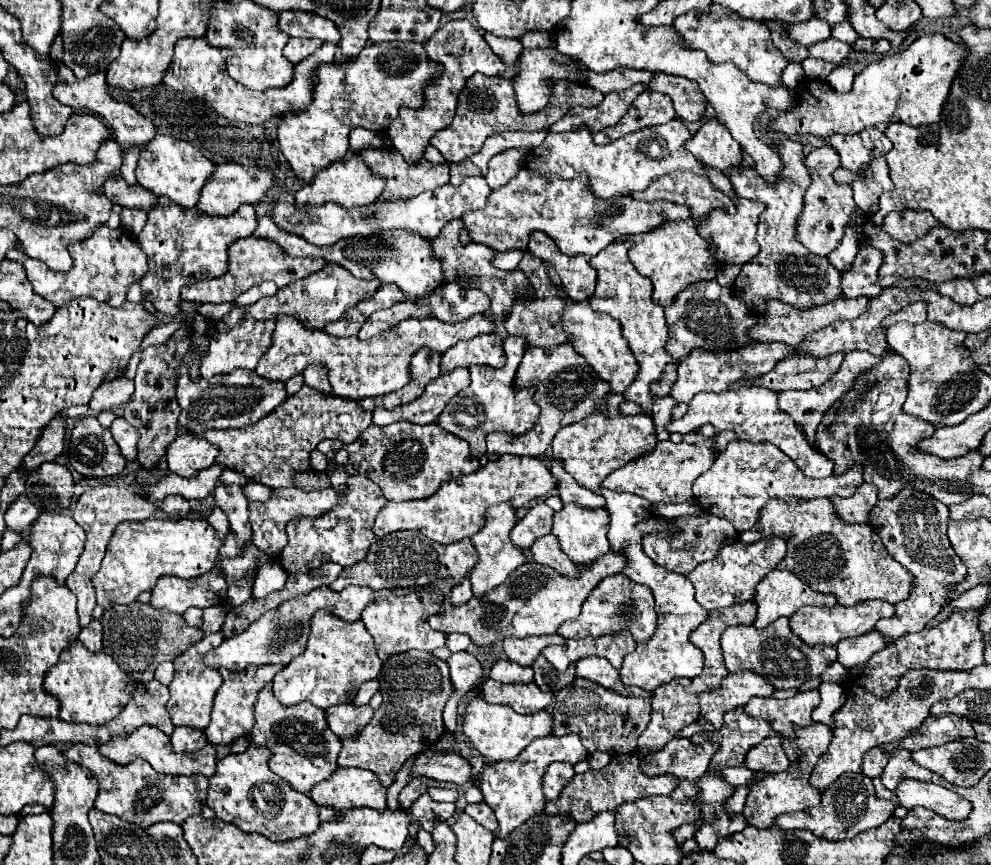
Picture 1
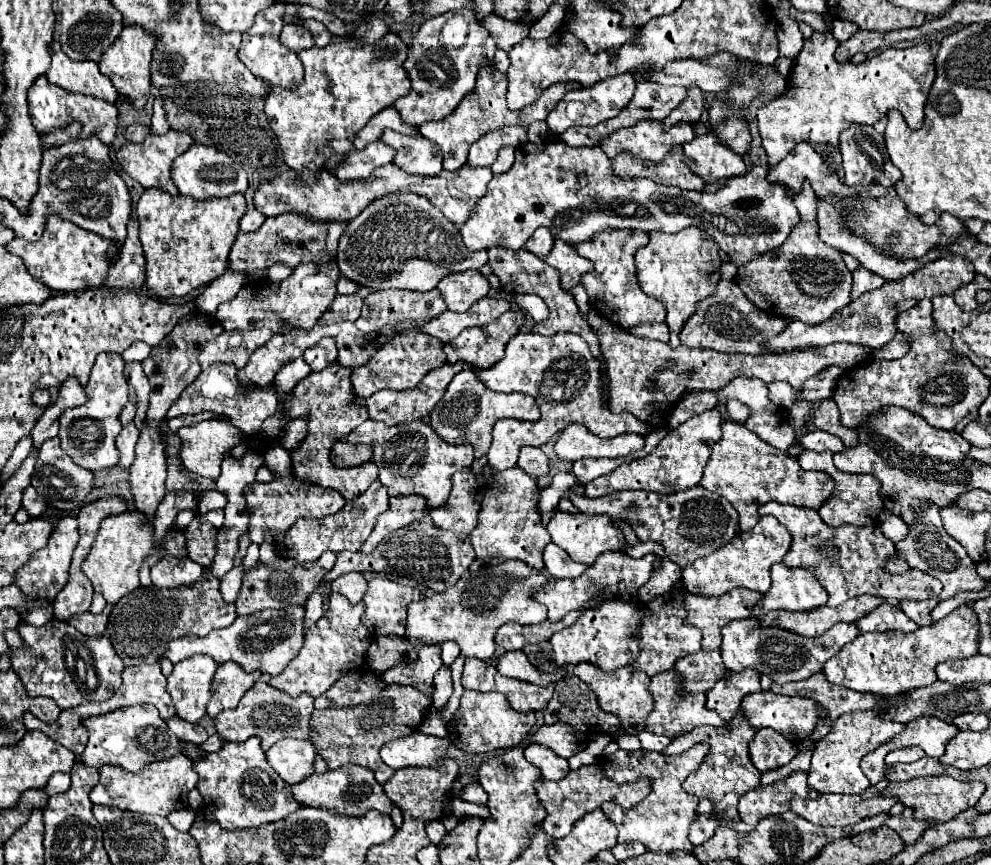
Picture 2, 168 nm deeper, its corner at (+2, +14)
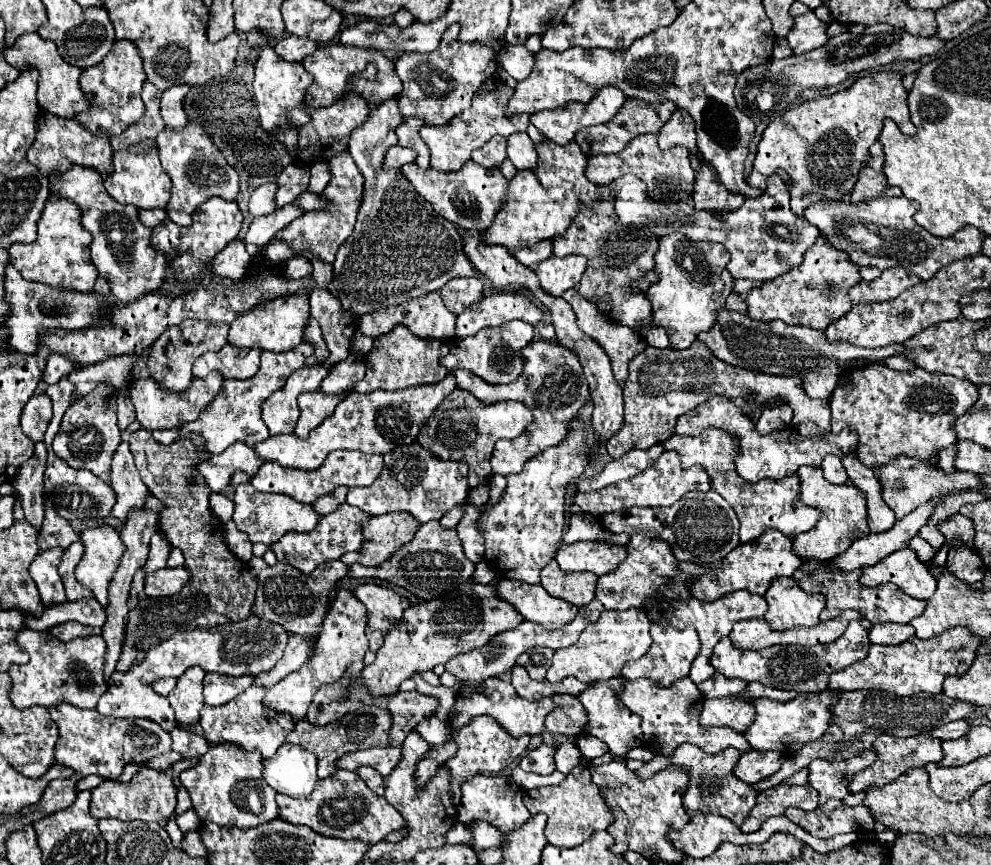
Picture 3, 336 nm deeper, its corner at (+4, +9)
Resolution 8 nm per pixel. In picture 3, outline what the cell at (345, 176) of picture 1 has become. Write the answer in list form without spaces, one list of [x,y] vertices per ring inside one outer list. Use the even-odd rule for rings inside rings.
[[[392,146],[386,154],[386,166],[388,168],[400,168],[408,162],[414,162],[418,158],[418,154],[412,148],[402,148],[402,146]]]

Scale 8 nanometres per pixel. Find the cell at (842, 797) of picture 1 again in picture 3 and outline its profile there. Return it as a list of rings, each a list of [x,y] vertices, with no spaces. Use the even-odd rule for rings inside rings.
[[[828,800],[822,808],[812,812],[792,808],[786,810],[786,818],[790,818],[814,838],[832,838],[846,832],[870,832],[876,824],[866,806],[850,808],[842,800]]]

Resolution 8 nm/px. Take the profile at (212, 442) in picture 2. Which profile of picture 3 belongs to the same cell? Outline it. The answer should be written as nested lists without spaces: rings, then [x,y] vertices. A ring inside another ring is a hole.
[[[236,442],[228,446],[224,454],[216,454],[216,456],[212,454],[210,460],[202,462],[200,474],[204,474],[206,484],[212,488],[212,492],[222,492],[230,486],[234,472],[244,472],[248,474],[248,478],[254,478],[262,464],[264,458],[260,458],[254,448]]]

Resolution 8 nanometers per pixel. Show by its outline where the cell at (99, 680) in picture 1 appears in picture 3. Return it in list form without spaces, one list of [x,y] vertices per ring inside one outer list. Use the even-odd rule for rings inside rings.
[[[26,628],[16,638],[18,644],[30,654],[28,664],[12,664],[8,674],[12,678],[10,700],[18,710],[30,706],[54,706],[60,702],[68,702],[78,708],[96,708],[98,698],[106,692],[104,682],[104,654],[106,646],[100,636],[76,638],[72,642],[56,642],[48,632],[36,632]]]

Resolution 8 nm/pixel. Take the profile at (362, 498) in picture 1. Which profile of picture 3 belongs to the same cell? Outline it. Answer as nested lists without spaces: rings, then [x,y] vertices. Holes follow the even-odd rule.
[[[340,506],[336,512],[322,516],[314,530],[310,532],[286,532],[278,542],[272,544],[272,552],[280,562],[290,562],[294,568],[298,568],[304,574],[312,574],[316,566],[330,560],[340,560],[346,552],[356,552],[362,546],[362,534],[360,534],[360,522],[364,518],[370,518],[368,514],[356,510],[354,506]]]

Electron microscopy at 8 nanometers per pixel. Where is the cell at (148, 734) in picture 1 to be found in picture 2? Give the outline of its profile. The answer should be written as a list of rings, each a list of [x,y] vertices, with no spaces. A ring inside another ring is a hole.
[[[132,705],[126,709],[116,709],[106,715],[88,717],[84,725],[90,733],[90,739],[80,757],[92,767],[120,765],[126,771],[136,773],[140,767],[144,767],[150,761],[160,761],[160,759],[164,761],[174,755],[186,755],[190,761],[202,761],[204,757],[208,757],[208,753],[202,747],[174,737],[174,733],[170,733],[166,721],[162,721],[154,705]]]

